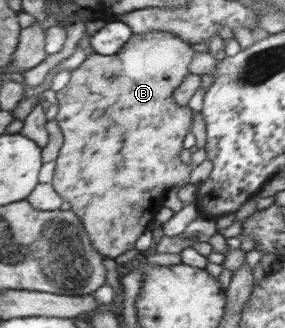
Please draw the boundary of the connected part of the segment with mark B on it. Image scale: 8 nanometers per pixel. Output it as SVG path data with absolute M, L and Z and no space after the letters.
M152 30L152 32L146 34L133 33L132 40L128 41L128 44L118 54L108 56L96 52L90 54L84 63L80 65L80 68L71 72L71 79L68 84L56 92L59 104L59 112L56 119L58 120L58 124L60 124L60 128L63 130L65 143L56 160L57 167L53 186L60 196L63 197L63 200L70 203L71 210L85 224L86 231L88 231L90 238L93 240L94 247L105 258L114 260L117 256L122 256L125 252L134 250L136 248L136 242L144 234L146 224L150 222L152 214L160 208L160 202L158 200L164 198L166 188L170 188L174 184L178 184L178 187L181 188L189 183L191 167L180 162L178 152L180 152L180 146L182 146L182 138L186 136L186 132L190 128L192 112L190 112L190 109L186 105L180 106L175 103L173 101L173 93L177 90L178 85L185 80L186 76L189 76L188 63L194 57L194 53L196 51L192 49L192 44L182 38L178 38L177 35L170 34L170 32L158 32L158 30L154 32Z

